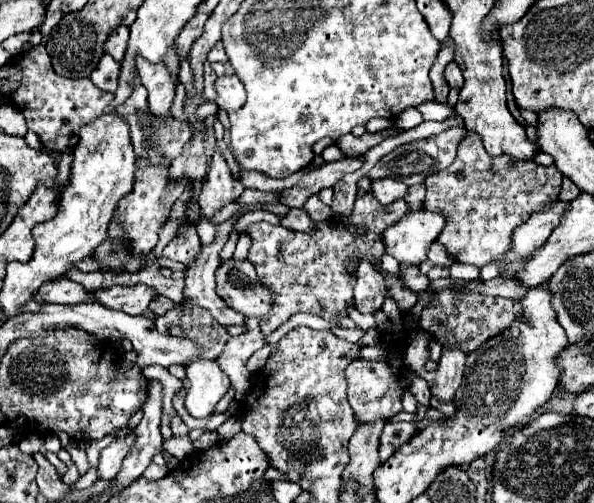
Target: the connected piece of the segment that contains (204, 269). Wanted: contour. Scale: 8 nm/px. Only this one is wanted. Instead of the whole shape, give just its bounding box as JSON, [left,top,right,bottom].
[183,216,245,324]

